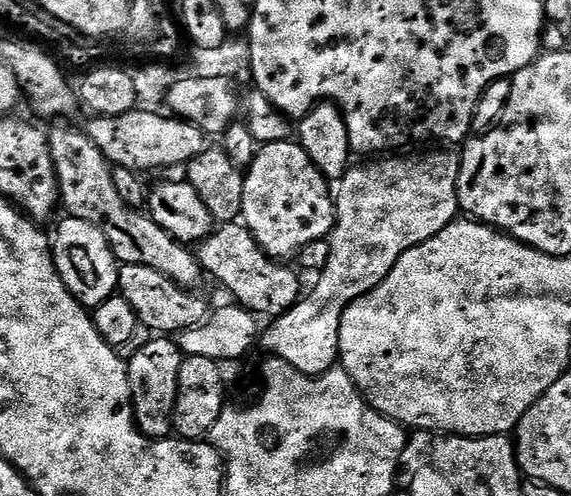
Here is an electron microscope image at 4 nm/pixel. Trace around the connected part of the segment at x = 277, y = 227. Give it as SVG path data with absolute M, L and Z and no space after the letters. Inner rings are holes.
M289 139L261 145L244 175L244 206L240 220L271 260L289 261L297 257L308 242L325 240L333 232L331 181L315 166L312 158L308 158L301 144Z

